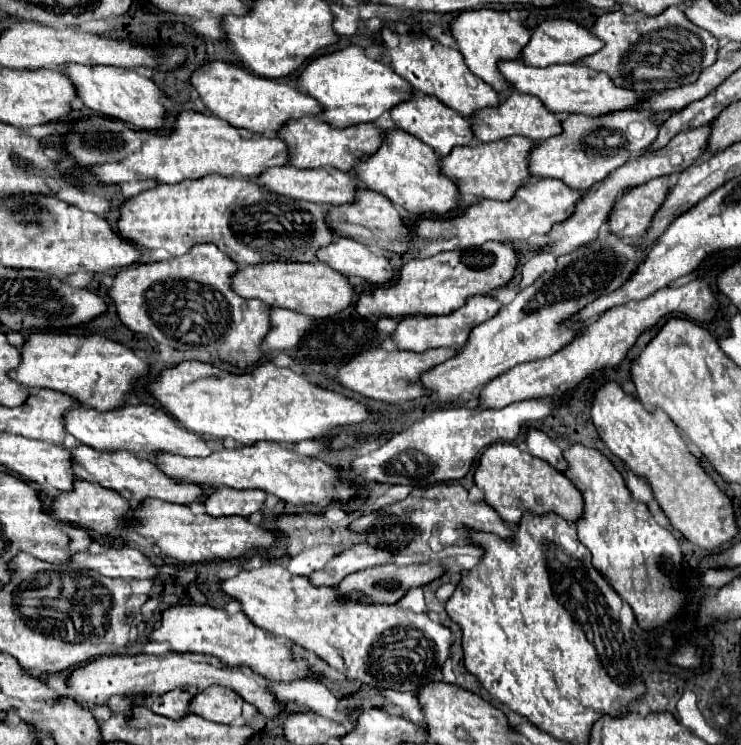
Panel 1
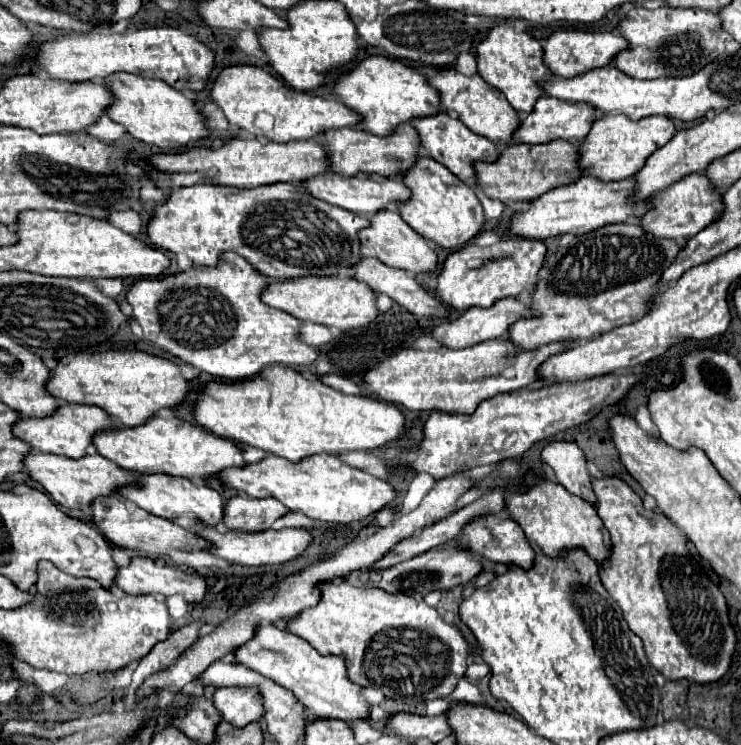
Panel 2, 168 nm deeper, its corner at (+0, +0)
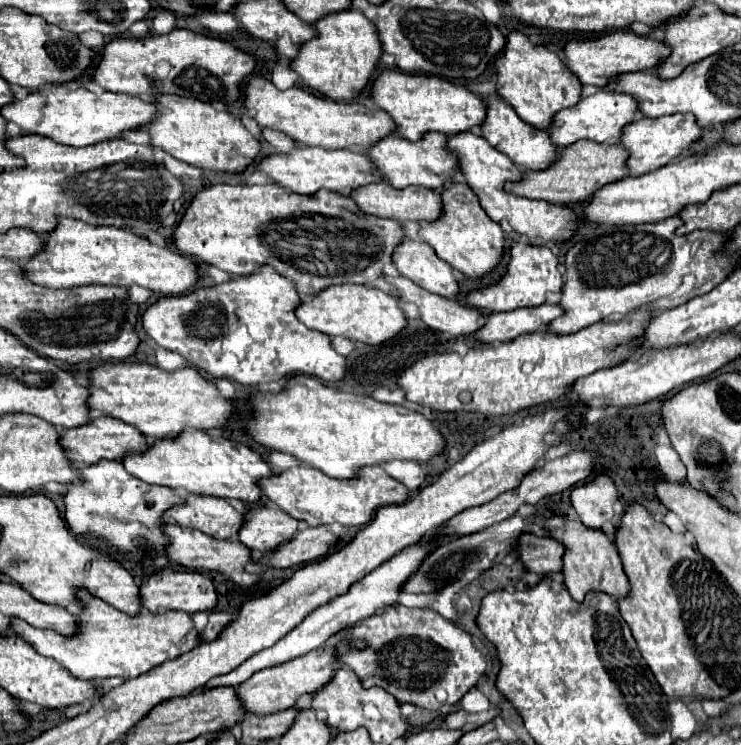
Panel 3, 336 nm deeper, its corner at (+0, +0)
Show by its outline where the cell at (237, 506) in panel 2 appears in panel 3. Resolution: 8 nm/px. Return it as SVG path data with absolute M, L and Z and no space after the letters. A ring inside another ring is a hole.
M252 507L238 533L240 543L252 551L270 553L292 541L298 531L298 521L276 507Z

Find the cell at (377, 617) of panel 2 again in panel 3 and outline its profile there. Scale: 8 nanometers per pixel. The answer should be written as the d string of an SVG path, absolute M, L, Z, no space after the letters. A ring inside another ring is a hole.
M394 605L384 613L368 617L362 625L356 625L348 633L338 633L340 643L350 643L350 639L366 639L368 649L356 651L350 645L338 645L342 663L348 665L360 679L364 687L382 687L392 693L400 703L412 703L430 711L438 711L442 705L456 705L486 673L488 659L486 655L474 645L472 637L458 625L444 619L440 613L432 609L408 609L404 605Z

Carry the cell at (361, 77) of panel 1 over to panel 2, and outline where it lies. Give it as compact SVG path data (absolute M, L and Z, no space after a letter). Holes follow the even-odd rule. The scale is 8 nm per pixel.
M368 55L350 71L334 75L334 95L354 113L362 117L358 123L364 131L374 135L388 135L396 125L410 121L412 117L426 117L440 113L438 93L426 83L426 79L400 63L384 55Z

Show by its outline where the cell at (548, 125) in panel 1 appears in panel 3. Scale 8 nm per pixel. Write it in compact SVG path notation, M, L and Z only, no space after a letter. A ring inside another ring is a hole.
M600 89L596 95L584 97L578 105L556 113L548 133L550 133L550 139L558 143L558 147L568 147L580 139L592 139L598 143L606 143L612 139L612 143L618 143L622 129L634 121L636 113L638 113L638 99L634 95Z

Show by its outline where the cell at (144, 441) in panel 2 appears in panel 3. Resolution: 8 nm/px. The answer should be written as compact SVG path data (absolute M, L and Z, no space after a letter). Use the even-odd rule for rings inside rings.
M186 429L178 439L158 439L146 453L126 457L122 465L128 473L152 485L164 485L186 495L212 495L244 503L260 501L262 489L258 481L274 475L260 453L218 433L198 429Z

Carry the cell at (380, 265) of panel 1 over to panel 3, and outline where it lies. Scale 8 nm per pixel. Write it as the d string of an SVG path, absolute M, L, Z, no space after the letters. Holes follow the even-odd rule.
M386 277L386 279L402 293L404 301L414 303L420 309L420 319L430 329L450 333L452 337L460 335L470 337L486 323L486 315L476 307L468 307L458 301L450 301L442 295L420 289L406 277Z

